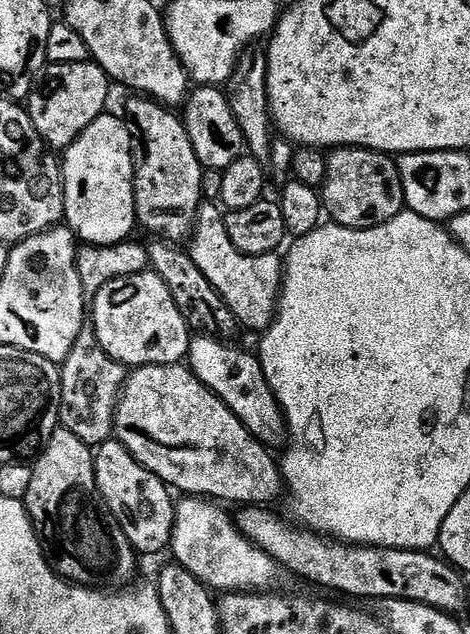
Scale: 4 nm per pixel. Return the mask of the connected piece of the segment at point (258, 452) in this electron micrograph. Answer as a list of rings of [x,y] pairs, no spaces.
[[[147,363],[125,378],[114,410],[114,435],[120,444],[169,488],[194,497],[229,499],[243,505],[266,505],[282,491],[282,476],[267,446],[245,429],[242,421],[187,366]]]

